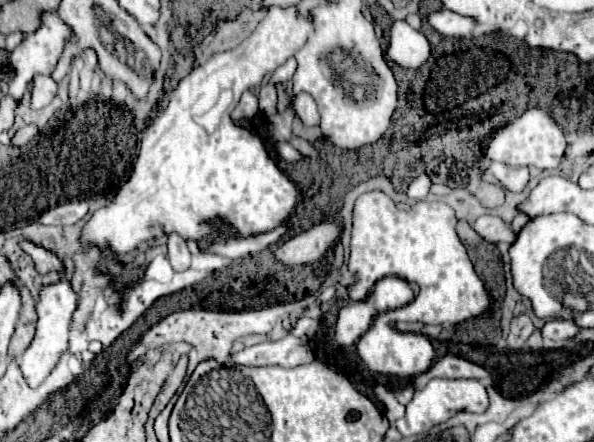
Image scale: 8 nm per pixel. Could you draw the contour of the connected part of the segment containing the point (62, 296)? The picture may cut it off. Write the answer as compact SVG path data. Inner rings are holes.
M62 280L58 284L50 284L46 288L42 288L36 310L38 310L36 336L34 336L32 346L20 358L20 370L32 388L38 388L44 382L44 378L50 374L50 370L56 366L60 354L68 346L68 326L70 326L72 314L76 310L76 296L72 292L72 286L66 280Z

